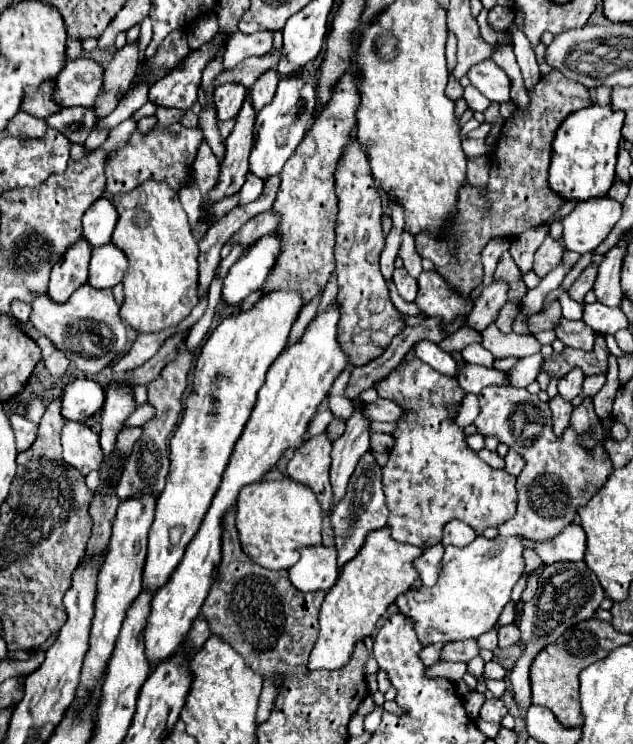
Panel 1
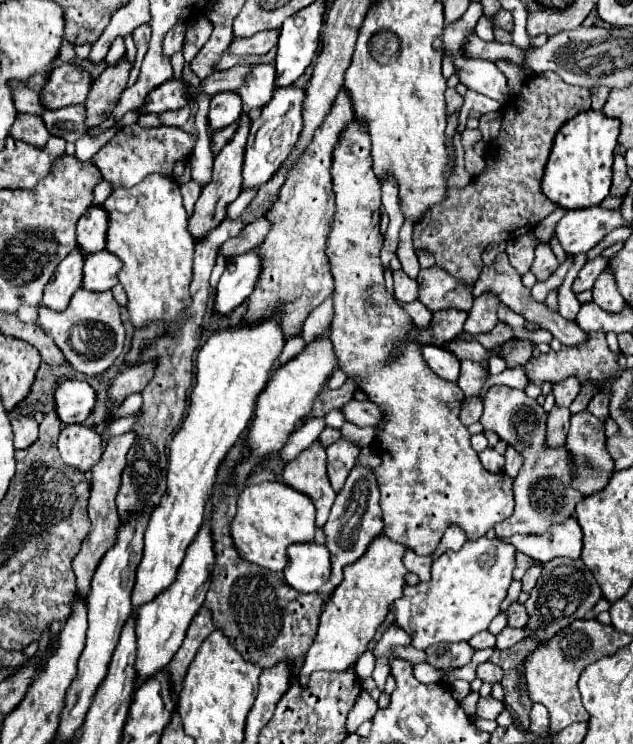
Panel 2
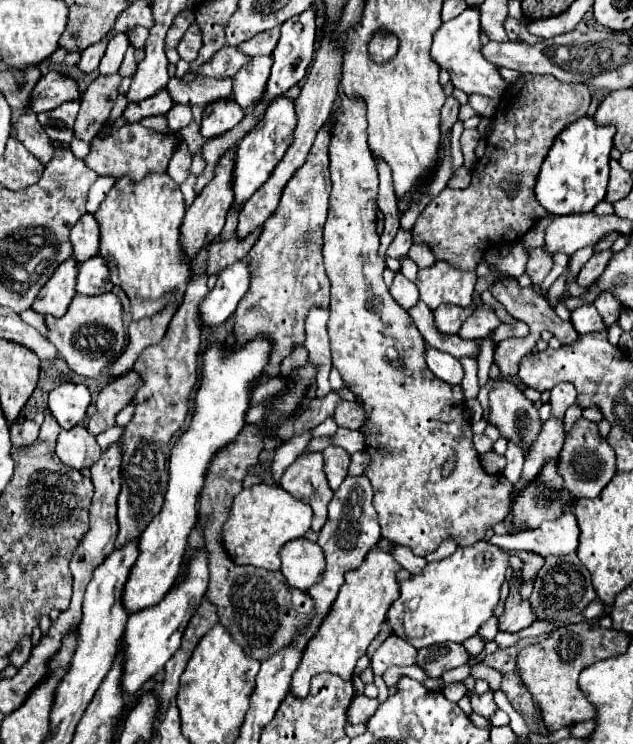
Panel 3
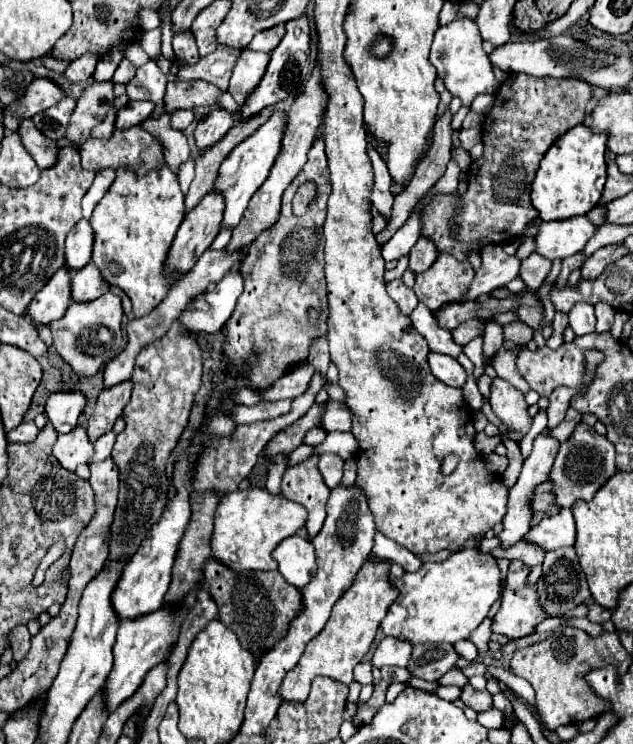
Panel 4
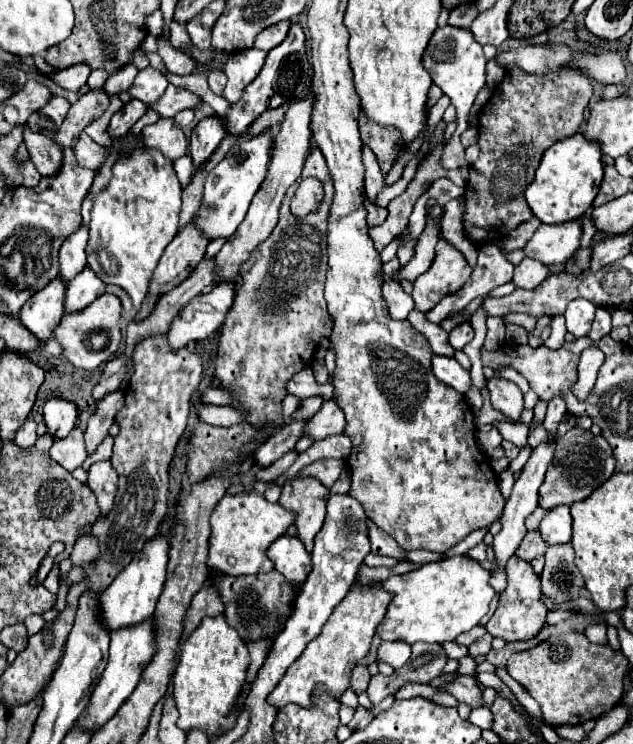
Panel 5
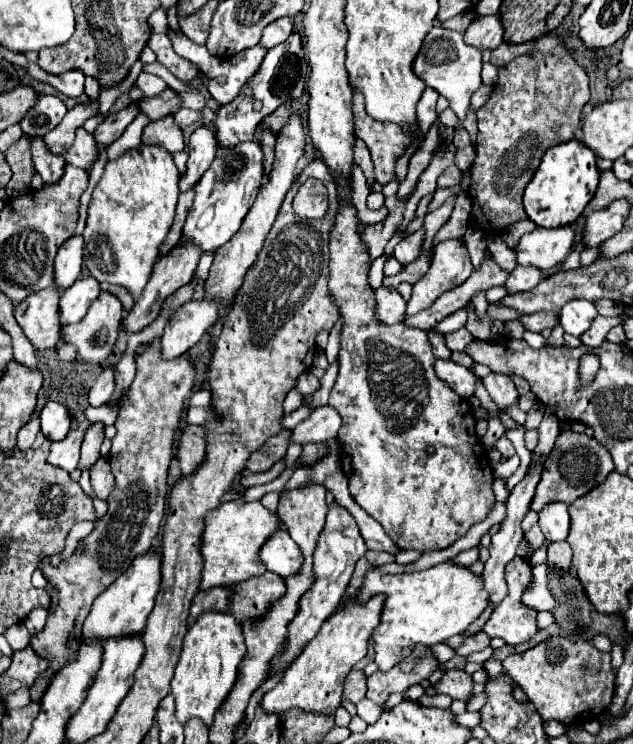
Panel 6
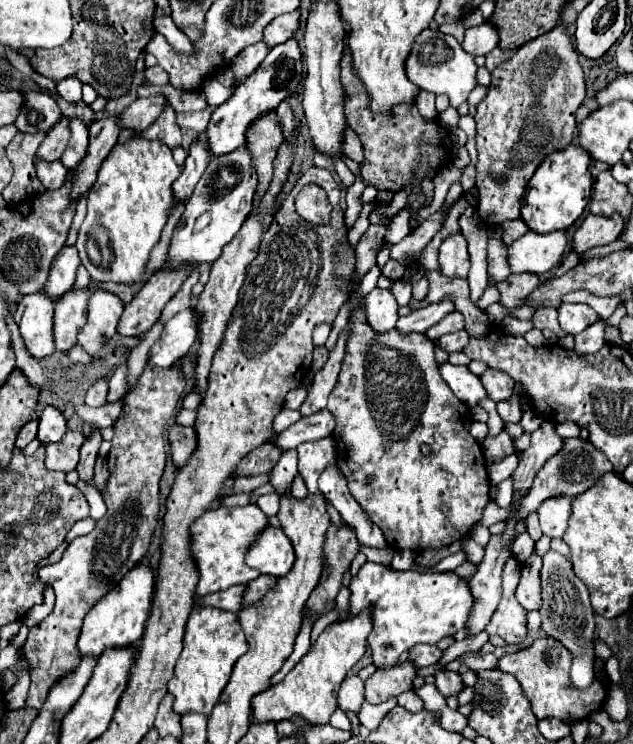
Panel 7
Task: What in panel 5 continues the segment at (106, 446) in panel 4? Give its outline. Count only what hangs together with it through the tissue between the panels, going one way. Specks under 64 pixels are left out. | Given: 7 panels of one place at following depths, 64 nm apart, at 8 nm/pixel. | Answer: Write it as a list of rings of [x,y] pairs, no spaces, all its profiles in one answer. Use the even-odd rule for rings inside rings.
[[[106,436],[104,442],[98,446],[98,452],[94,456],[88,456],[88,460],[84,460],[84,468],[90,468],[90,464],[94,464],[96,460],[108,460],[112,456],[112,436]]]

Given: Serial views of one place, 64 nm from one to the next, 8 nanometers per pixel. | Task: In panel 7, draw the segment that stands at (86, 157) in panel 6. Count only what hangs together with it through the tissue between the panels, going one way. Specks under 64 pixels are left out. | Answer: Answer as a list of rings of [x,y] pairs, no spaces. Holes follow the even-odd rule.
[[[70,120],[70,140],[68,140],[68,148],[64,150],[60,162],[72,170],[78,166],[78,162],[86,156],[88,150],[88,128],[78,120]]]

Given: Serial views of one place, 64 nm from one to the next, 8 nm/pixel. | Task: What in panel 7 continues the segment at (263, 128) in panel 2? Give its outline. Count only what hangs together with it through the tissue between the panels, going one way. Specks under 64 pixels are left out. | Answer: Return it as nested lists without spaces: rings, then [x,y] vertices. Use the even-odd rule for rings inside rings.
[[[244,146],[226,156],[212,158],[200,182],[196,184],[194,194],[186,202],[186,210],[180,218],[178,230],[174,230],[172,234],[166,268],[180,268],[186,264],[190,266],[212,264],[248,218],[252,210],[254,192],[256,172],[252,166],[250,152]]]

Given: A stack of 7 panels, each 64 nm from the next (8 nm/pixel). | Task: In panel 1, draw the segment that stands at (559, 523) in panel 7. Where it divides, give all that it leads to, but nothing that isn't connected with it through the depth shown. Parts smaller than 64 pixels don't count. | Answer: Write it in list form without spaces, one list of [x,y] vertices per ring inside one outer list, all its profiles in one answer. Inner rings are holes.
[[[572,522],[568,524],[568,528],[564,528],[564,532],[560,532],[560,536],[554,536],[552,540],[534,542],[524,538],[522,544],[524,548],[532,548],[544,560],[544,564],[552,564],[560,560],[578,562],[584,558],[586,552],[586,534],[580,524]]]

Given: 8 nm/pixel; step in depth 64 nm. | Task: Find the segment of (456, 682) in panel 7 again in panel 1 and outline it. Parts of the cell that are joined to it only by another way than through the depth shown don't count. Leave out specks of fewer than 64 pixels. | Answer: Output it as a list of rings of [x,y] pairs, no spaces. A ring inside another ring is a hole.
[[[492,698],[492,700],[486,700],[486,702],[482,704],[482,708],[480,708],[480,718],[488,720],[488,722],[500,724],[500,720],[506,716],[506,712],[508,712],[508,710],[506,710],[504,702],[498,700],[498,698]]]

